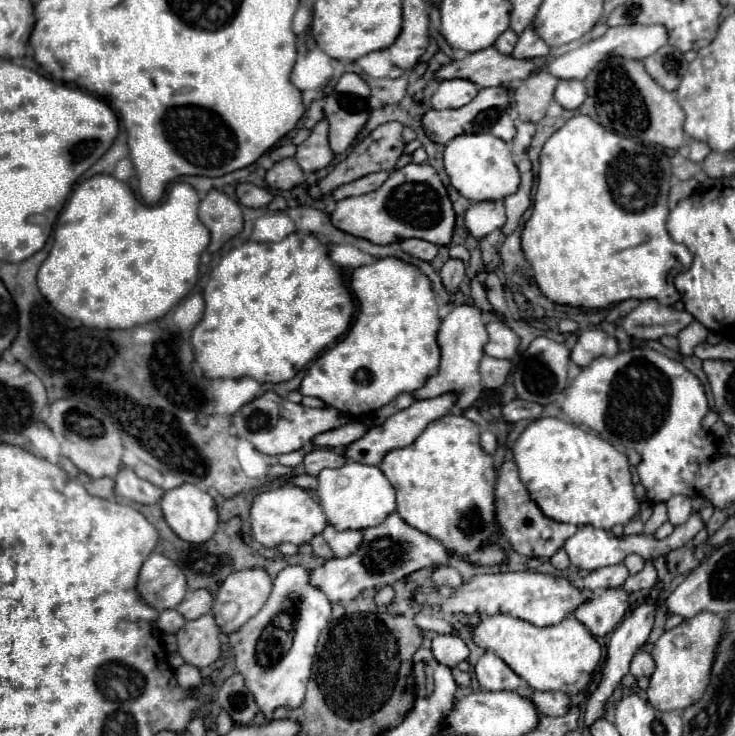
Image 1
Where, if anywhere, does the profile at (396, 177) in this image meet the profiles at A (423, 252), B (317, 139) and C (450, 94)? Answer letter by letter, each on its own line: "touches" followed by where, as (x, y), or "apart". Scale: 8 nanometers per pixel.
A: touches (421, 238)
B: apart
C: apart

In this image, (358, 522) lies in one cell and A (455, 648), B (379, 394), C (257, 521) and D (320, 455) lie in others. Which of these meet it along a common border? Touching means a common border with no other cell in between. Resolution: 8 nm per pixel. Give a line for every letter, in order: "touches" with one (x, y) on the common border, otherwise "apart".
A: apart
B: apart
C: touches (321, 507)
D: touches (332, 467)

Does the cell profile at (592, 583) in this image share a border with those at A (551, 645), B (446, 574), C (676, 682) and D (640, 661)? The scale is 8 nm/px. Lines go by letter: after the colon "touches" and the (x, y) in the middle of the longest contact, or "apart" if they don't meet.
A: apart
B: apart
C: apart
D: apart

